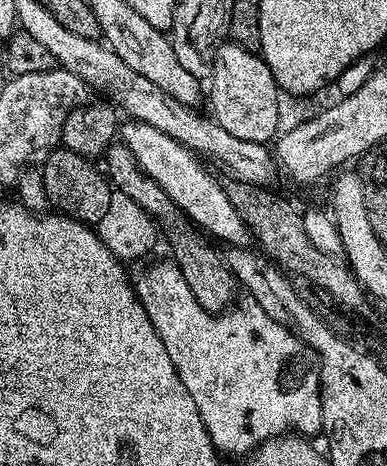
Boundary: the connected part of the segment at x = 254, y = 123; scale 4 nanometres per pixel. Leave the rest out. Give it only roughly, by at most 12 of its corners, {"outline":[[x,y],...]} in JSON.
{"outline":[[220,44],[213,119],[233,137],[279,135],[280,89],[259,53]]}

